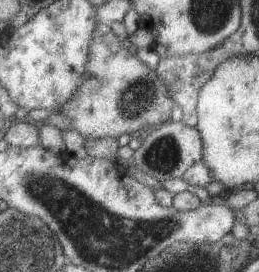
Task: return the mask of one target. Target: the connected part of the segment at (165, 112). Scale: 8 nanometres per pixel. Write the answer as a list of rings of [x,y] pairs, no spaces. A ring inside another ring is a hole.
[[[99,23],[94,30],[94,41],[90,46],[90,61],[87,66],[85,84],[76,99],[68,102],[57,110],[64,117],[71,120],[74,130],[83,136],[92,139],[116,138],[123,134],[131,135],[144,126],[160,127],[162,124],[172,121],[172,110],[178,106],[176,98],[172,96],[167,83],[161,80],[156,70],[152,71],[134,52],[129,42],[124,42],[108,23]]]

